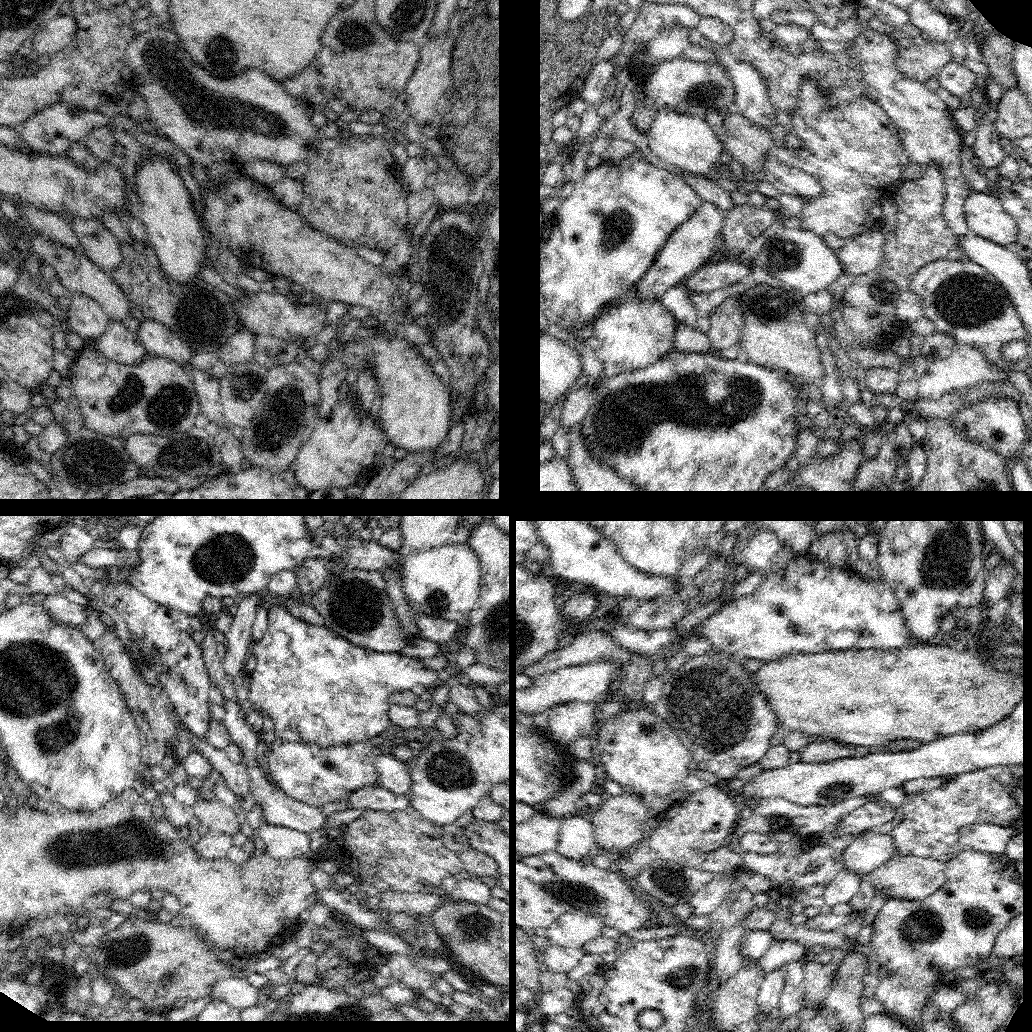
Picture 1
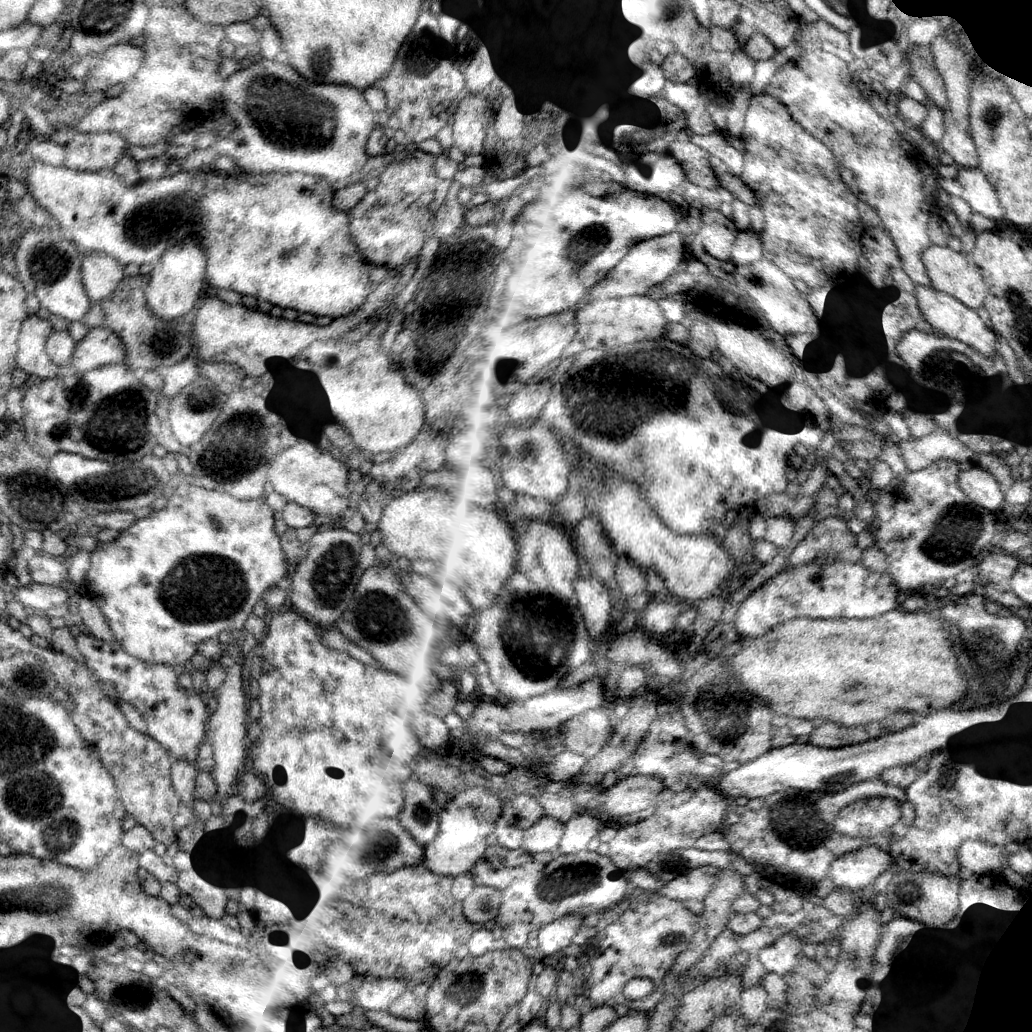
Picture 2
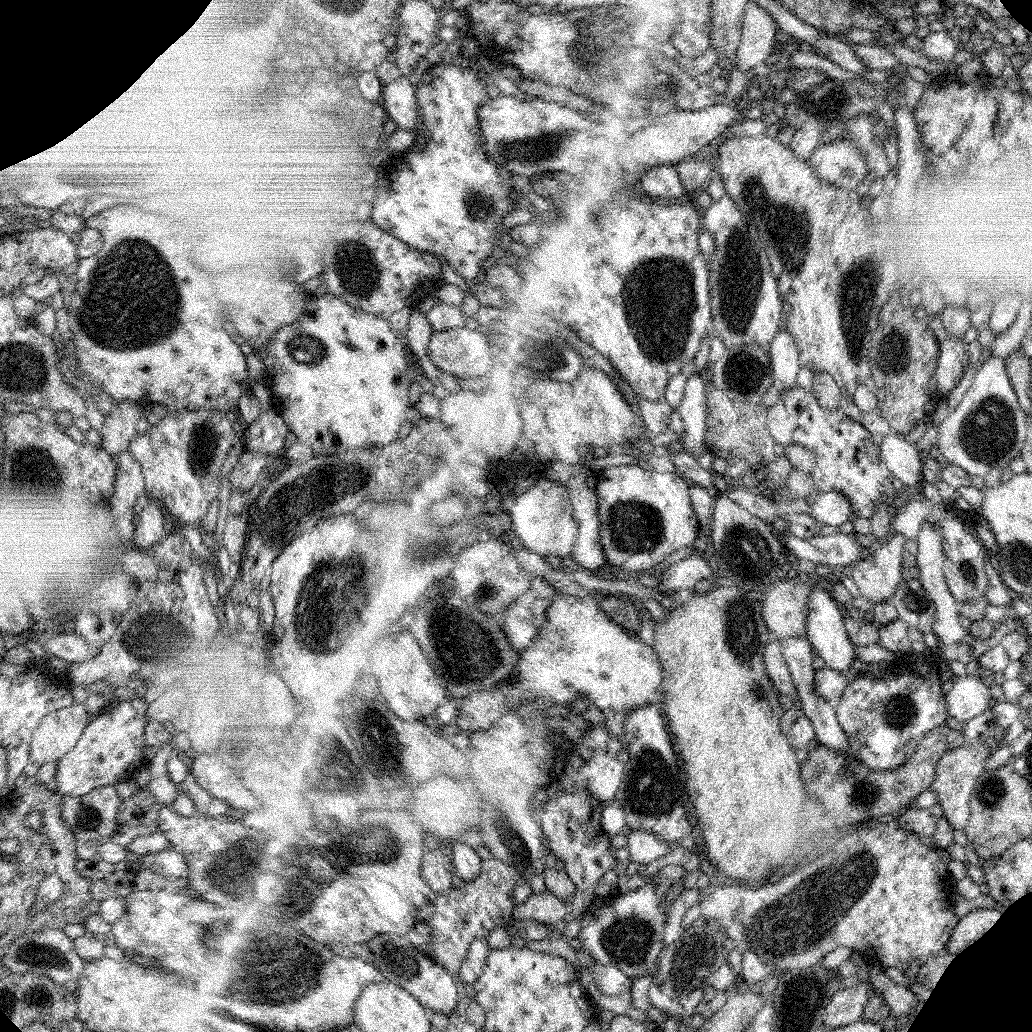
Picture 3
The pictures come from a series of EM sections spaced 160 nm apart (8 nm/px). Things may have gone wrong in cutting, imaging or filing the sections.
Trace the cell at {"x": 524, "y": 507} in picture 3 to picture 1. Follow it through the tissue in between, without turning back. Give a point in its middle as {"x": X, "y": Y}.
{"x": 443, "y": 583}

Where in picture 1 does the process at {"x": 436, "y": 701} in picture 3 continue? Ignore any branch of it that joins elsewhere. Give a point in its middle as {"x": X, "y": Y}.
{"x": 628, "y": 337}

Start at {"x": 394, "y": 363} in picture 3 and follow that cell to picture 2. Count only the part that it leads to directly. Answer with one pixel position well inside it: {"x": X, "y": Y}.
{"x": 346, "y": 382}

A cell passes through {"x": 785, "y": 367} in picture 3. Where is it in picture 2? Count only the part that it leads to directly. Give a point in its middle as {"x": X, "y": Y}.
{"x": 466, "y": 824}

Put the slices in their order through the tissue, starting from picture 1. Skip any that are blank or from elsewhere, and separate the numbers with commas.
1, 2, 3

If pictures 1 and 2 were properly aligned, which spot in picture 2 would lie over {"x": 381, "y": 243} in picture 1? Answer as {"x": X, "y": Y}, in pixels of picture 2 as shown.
{"x": 396, "y": 261}

